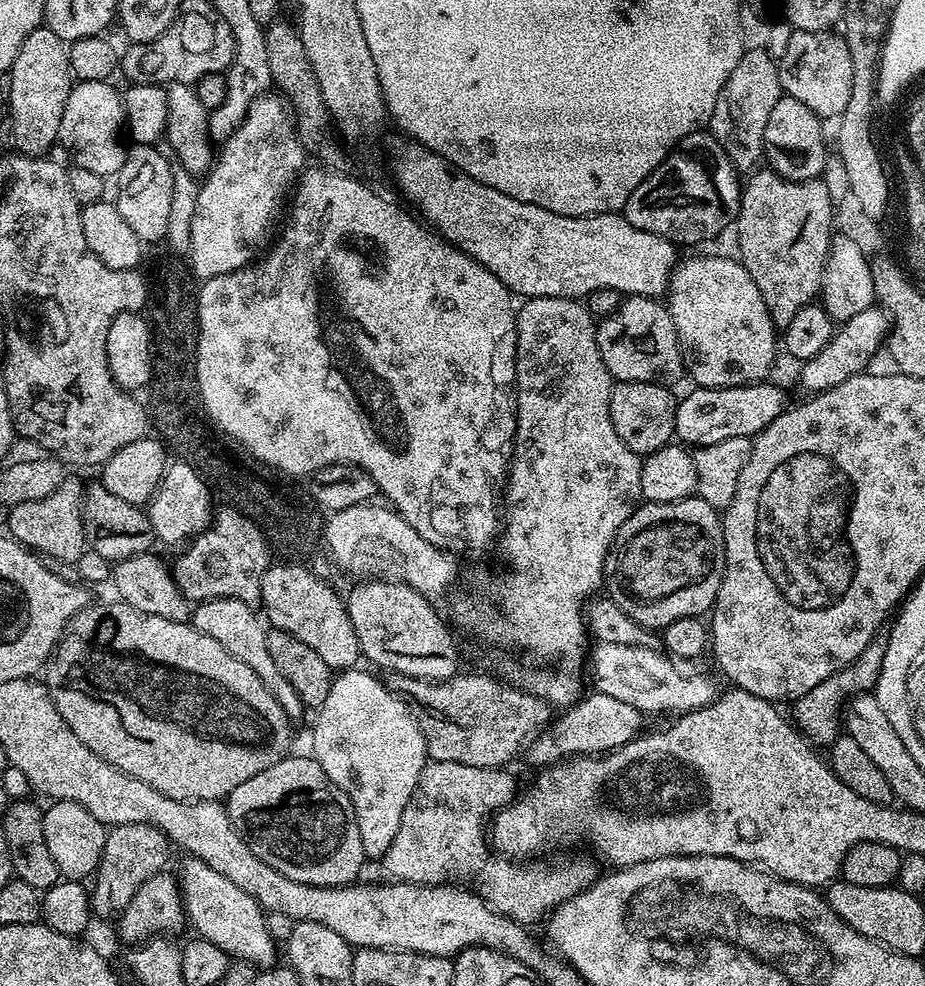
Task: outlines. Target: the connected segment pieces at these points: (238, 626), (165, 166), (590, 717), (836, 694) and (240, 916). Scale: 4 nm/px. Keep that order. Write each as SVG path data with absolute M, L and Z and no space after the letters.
M234 598L201 600L191 609L190 623L202 634L214 638L214 642L226 646L226 650L230 650L230 654L234 654L234 658L238 658L238 662L246 662L246 666L250 666L250 670L254 670L254 674L258 674L258 678L262 678L264 685L271 690L274 698L280 703L282 710L289 718L305 715L305 706L298 698L294 686L290 686L290 682L286 682L286 678L282 678L282 674L278 674L278 666L274 666L274 661L270 659L270 650L266 646L269 629L258 612L258 617L256 617L256 612L257 609L253 605L238 602Z
M136 144L127 149L125 162L118 173L120 193L114 196L118 214L126 218L134 234L138 234L141 242L148 246L165 239L166 225L170 222L170 198L174 196L173 165L158 149L150 144Z
M595 690L589 693L589 696L588 693L581 695L575 704L563 709L562 714L530 741L526 749L530 763L551 766L569 758L614 752L641 735L642 713L639 710L619 698L610 698L610 694Z
M877 634L866 646L866 650L862 650L862 654L858 654L854 662L850 662L850 666L826 678L826 682L818 682L818 686L814 686L810 694L802 694L802 698L795 700L796 720L794 719L794 724L809 744L824 750L836 741L837 736L841 735L842 709L849 698L871 693L875 689L878 682L878 670L882 670L882 657L886 654L887 641L887 635Z
M195 858L185 859L178 871L180 895L184 897L184 911L189 925L192 924L195 935L214 942L233 960L245 960L255 964L257 969L271 968L277 963L278 945L275 938L266 930L266 913L246 890L238 890L234 882L222 878L218 870L210 870L206 862Z

